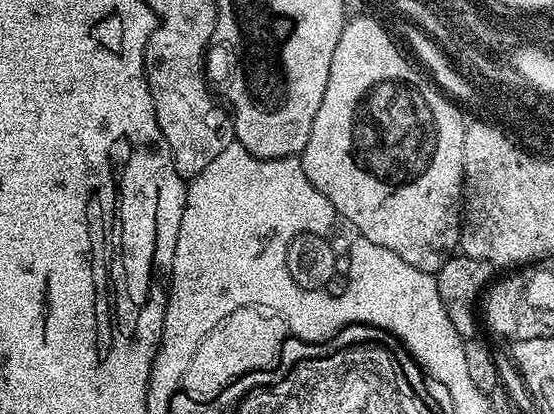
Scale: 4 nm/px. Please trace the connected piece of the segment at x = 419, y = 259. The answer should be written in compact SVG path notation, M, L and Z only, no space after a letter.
M352 17L341 32L341 40L337 40L337 52L333 52L333 64L329 68L329 84L325 88L325 100L321 100L321 108L317 108L317 116L313 116L313 128L309 132L309 140L301 155L301 165L309 184L329 200L340 219L343 218L355 229L354 233L365 240L373 240L373 244L381 244L381 248L389 248L389 252L397 252L405 264L417 268L426 274L442 271L451 253L456 253L459 245L461 229L461 199L465 189L463 181L463 149L465 148L465 132L468 123L463 122L460 107L432 81L422 69L411 67L412 59L402 54L395 47L396 39L389 33L388 27L374 17Z

